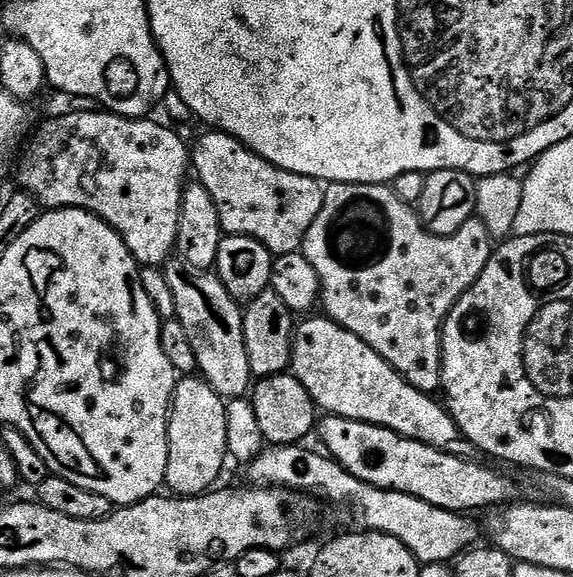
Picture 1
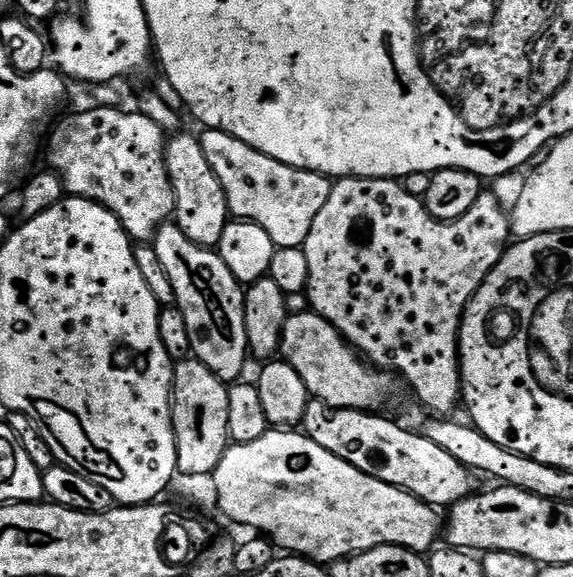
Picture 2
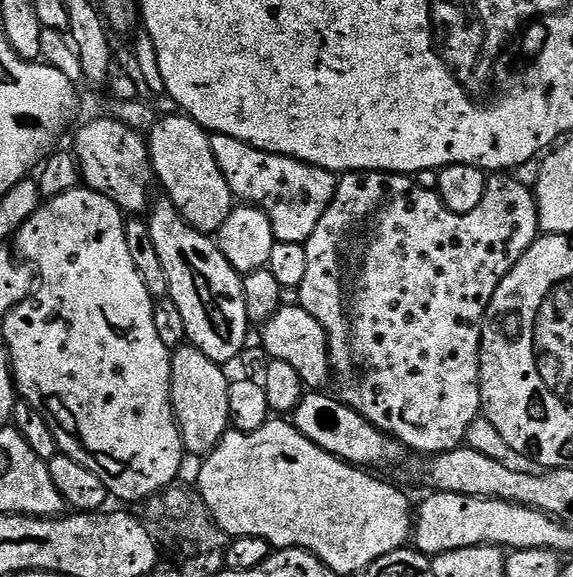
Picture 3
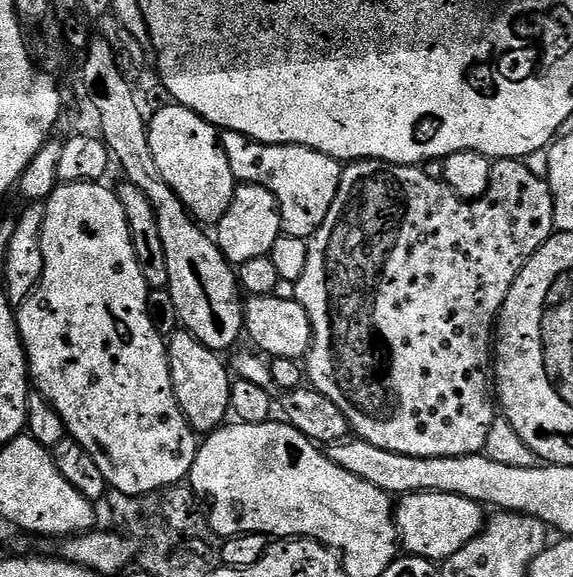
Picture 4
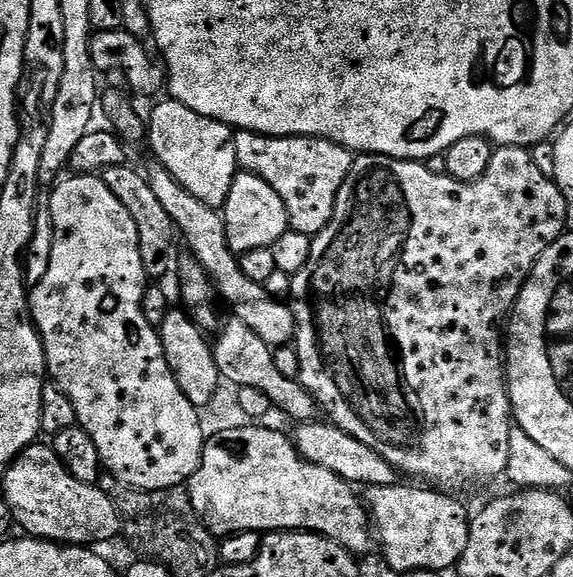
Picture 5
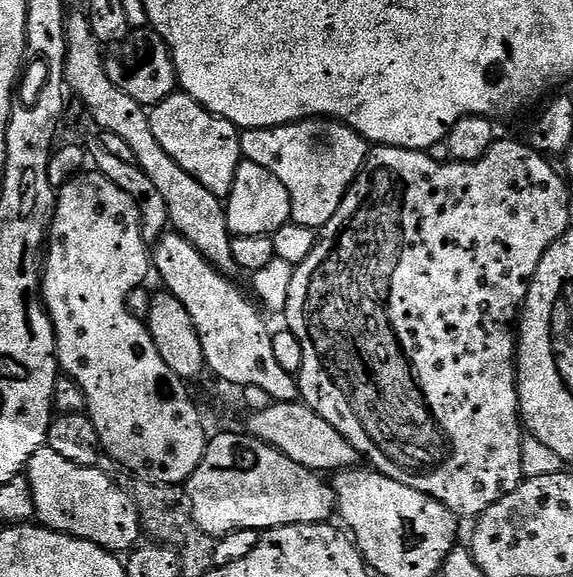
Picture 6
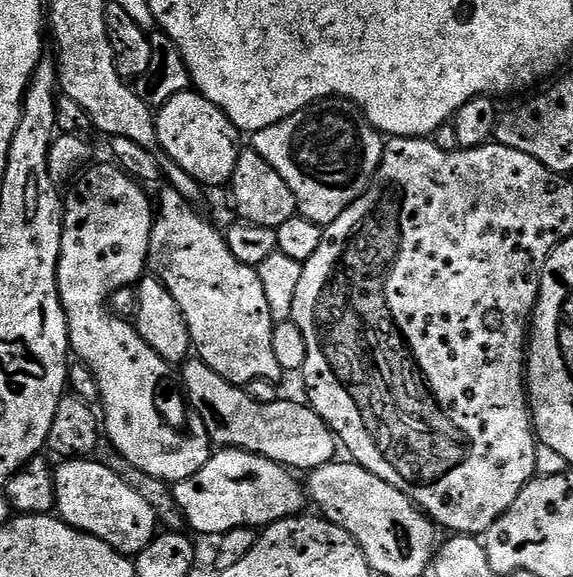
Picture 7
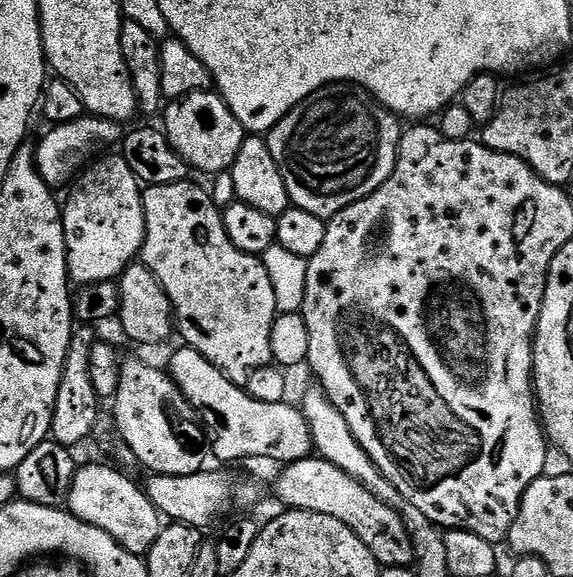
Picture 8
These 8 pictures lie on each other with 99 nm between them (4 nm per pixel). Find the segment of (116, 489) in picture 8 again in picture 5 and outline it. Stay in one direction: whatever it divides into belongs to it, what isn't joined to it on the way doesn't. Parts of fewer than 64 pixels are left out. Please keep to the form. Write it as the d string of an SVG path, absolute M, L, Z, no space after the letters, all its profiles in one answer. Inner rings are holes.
M43 442L31 444L27 450L21 452L13 460L2 478L4 484L3 499L8 501L12 508L12 519L17 525L25 528L29 537L37 540L52 540L55 544L74 544L77 546L100 546L107 540L119 537L122 532L122 517L115 500L111 500L100 488L99 483L87 484L78 482L66 466L62 466L54 450Z

